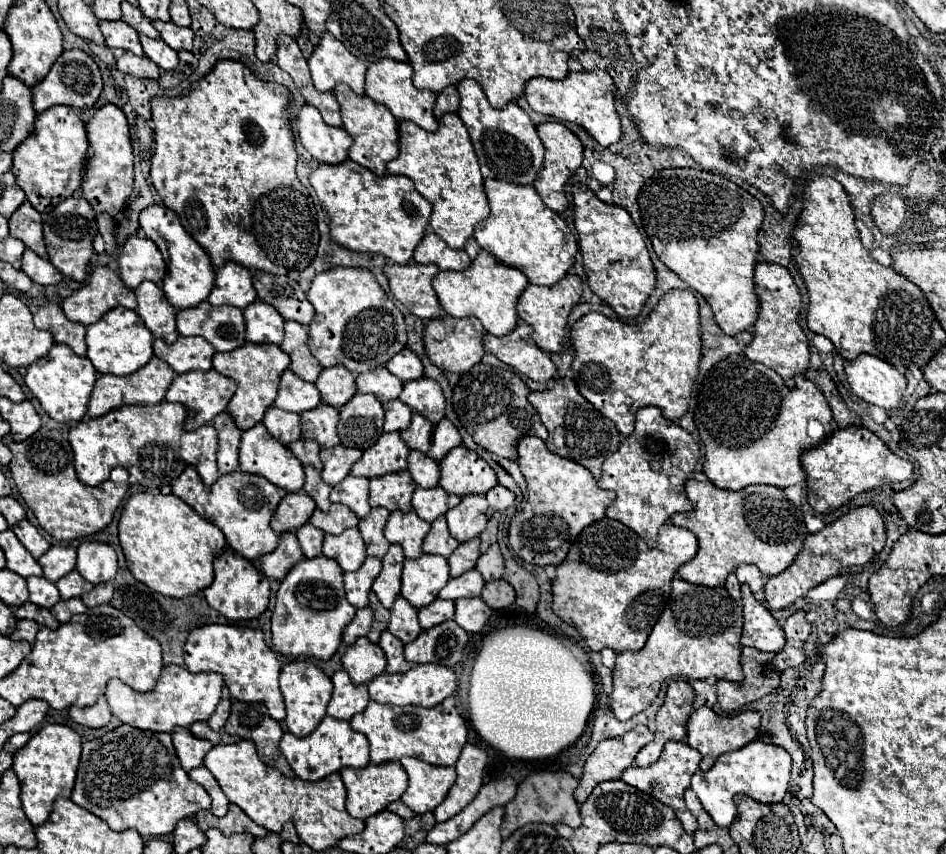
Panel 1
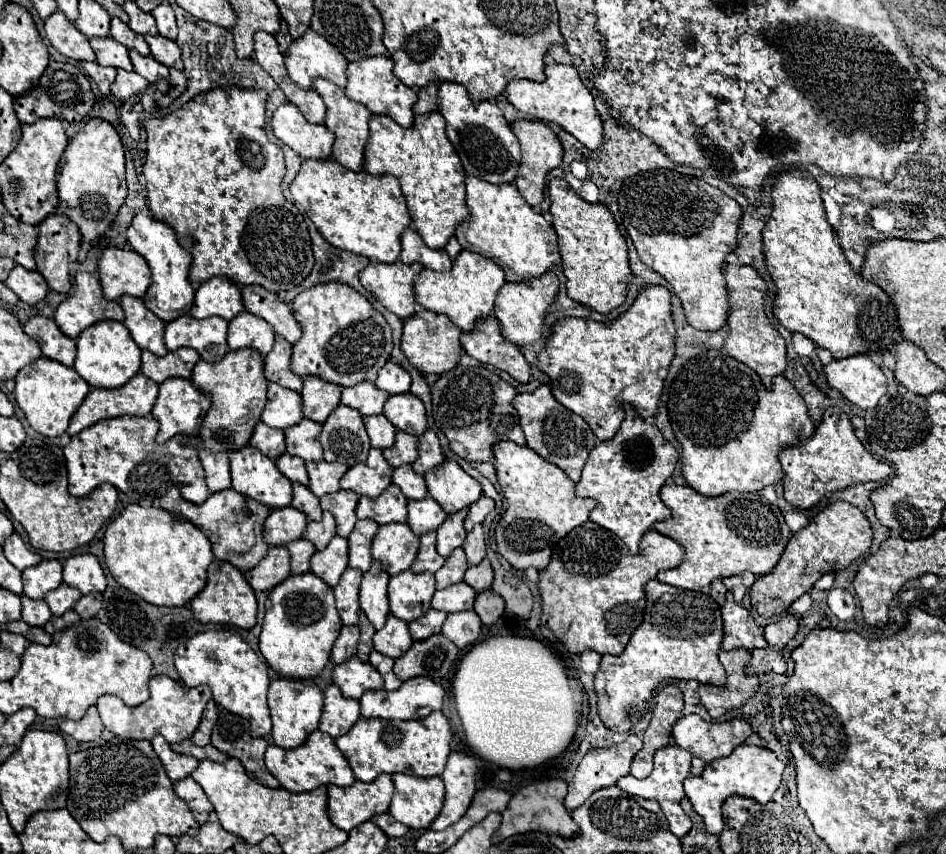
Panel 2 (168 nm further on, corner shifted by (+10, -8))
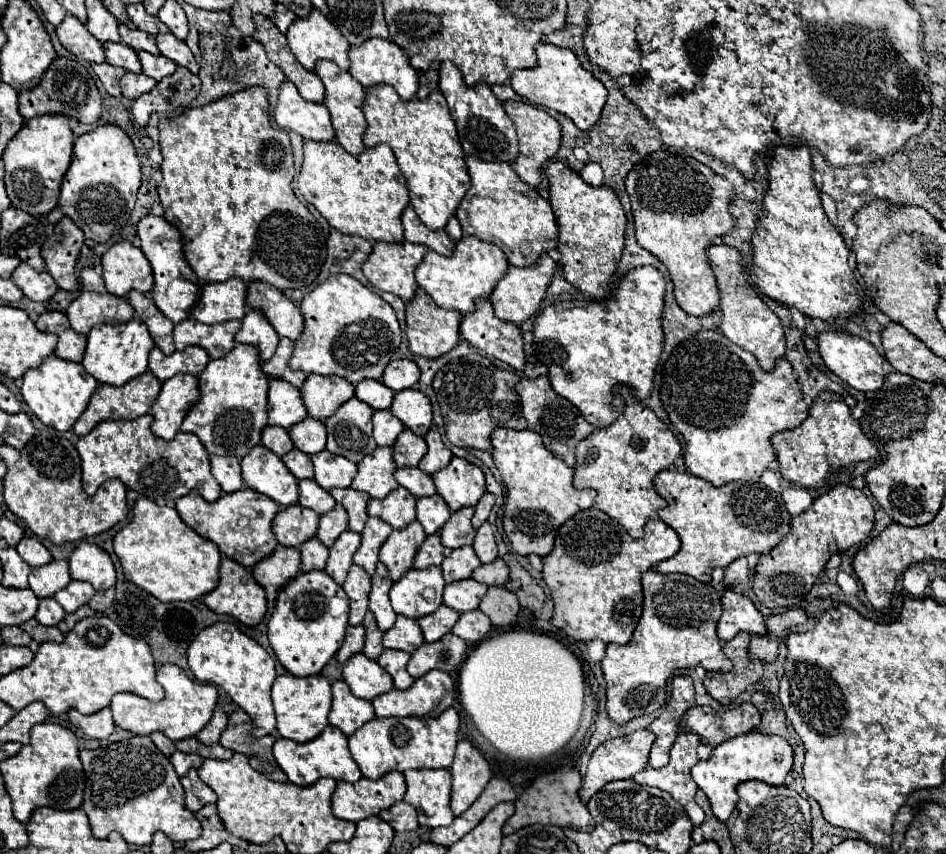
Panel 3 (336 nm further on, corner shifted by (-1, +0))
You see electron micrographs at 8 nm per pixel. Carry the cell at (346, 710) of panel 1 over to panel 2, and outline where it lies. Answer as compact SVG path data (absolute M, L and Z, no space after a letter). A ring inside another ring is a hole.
M335 685L325 689L325 707L319 721L319 729L329 733L333 739L347 733L359 719L359 701L347 699Z

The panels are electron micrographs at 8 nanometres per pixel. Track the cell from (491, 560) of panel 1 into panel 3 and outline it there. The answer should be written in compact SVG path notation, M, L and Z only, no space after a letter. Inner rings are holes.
M496 557L492 563L484 563L474 569L472 579L486 585L504 585L508 581L508 567L500 557Z

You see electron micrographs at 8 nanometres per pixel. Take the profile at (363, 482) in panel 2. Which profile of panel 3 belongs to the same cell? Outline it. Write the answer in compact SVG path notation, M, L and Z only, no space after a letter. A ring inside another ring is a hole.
M376 447L358 463L358 475L354 477L352 487L366 491L370 497L382 499L398 487L394 469L396 465L392 459L392 447Z

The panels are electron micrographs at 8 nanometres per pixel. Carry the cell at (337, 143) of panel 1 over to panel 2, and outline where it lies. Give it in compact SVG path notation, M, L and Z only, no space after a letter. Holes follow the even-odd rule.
M283 103L271 117L271 129L277 139L289 145L301 159L329 159L333 133L321 123L309 123L293 103Z

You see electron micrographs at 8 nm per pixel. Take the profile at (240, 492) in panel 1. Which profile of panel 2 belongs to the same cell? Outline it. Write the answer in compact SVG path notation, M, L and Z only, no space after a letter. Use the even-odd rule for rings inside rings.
M173 485L163 497L161 497L161 509L169 511L169 513L175 513L177 517L181 519L187 519L189 523L193 523L197 529L201 529L207 539L211 541L211 549L213 549L213 555L217 559L223 559L223 561L229 561L231 565L235 565L239 571L249 571L253 569L261 557L267 553L267 545L261 537L261 531L263 531L263 523L269 515L269 509L261 503L255 503L243 495L239 495L237 491L233 489L227 489L227 491L219 491L219 493L213 493L209 495L209 499L201 505L195 505L195 503L189 503L181 497L179 489Z

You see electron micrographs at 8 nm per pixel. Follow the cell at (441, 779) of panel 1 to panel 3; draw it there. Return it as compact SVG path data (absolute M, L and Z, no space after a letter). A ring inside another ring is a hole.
M406 771L408 791L404 801L416 809L418 823L426 827L444 827L454 821L450 811L450 771Z

